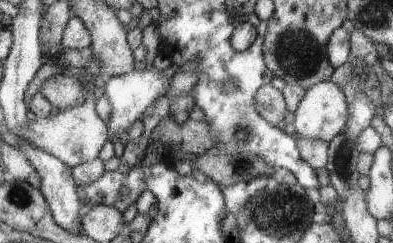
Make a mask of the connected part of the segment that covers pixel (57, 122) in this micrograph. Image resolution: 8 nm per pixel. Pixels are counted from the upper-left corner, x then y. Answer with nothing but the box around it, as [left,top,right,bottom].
[22,100,109,168]

